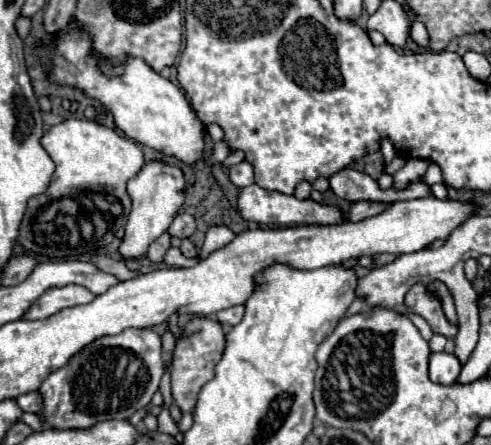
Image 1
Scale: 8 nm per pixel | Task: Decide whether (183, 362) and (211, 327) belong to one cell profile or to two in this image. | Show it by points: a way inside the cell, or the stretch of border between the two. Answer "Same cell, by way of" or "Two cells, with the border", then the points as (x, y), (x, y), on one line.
Same cell, by way of (210, 349)

